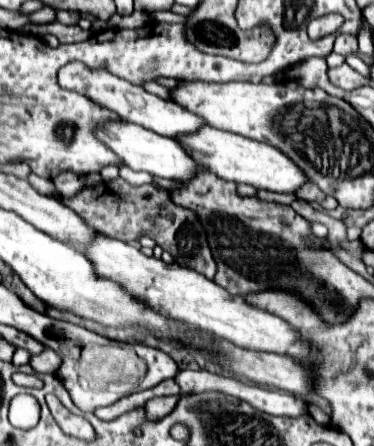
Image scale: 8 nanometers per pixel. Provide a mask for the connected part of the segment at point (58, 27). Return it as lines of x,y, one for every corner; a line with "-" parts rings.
52,22
52,24
44,24
44,26
26,26
26,32
36,34
36,36
44,36
44,34
54,34
62,44
74,44
74,42
84,42
92,36
90,30
82,30
76,24
60,24
60,22

